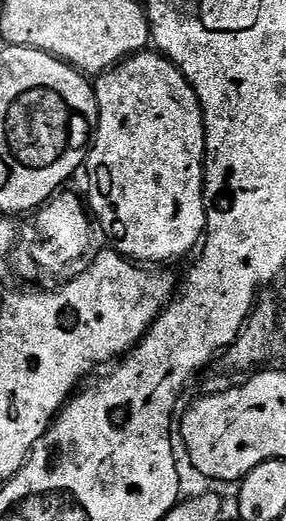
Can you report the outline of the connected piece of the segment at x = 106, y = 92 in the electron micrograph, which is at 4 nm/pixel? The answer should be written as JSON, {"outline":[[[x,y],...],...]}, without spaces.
{"outline":[[[145,50],[128,56],[121,64],[116,64],[108,72],[101,72],[95,77],[96,101],[100,107],[100,120],[96,124],[94,139],[88,149],[86,173],[88,172],[88,196],[86,204],[94,217],[95,223],[108,236],[113,236],[111,247],[129,260],[135,260],[145,266],[164,266],[167,260],[176,260],[184,256],[192,247],[201,243],[208,227],[208,211],[204,205],[204,111],[200,109],[200,99],[190,86],[187,78],[180,73],[180,68],[167,56],[156,50]]]}

